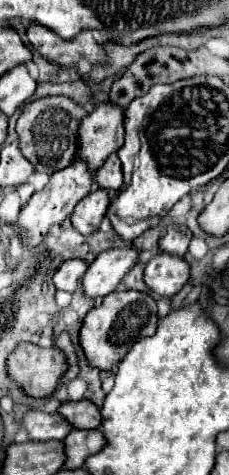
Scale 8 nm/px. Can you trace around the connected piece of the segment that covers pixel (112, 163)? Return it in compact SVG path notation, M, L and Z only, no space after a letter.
M111 154L97 170L97 182L105 190L119 190L123 186L123 170L117 154Z

